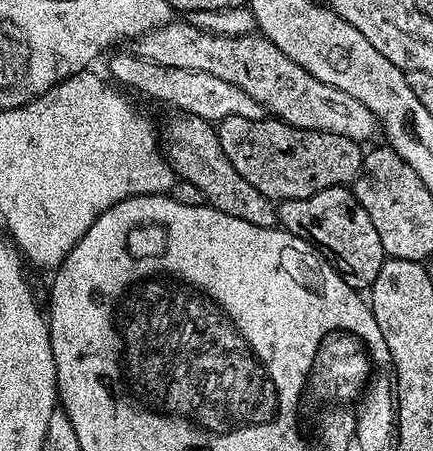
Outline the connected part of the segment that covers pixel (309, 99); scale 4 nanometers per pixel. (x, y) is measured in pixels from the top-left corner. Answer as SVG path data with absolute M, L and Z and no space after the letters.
M175 18L165 26L154 28L152 32L146 32L145 35L134 41L134 55L161 66L173 66L177 70L197 70L205 74L213 74L213 78L225 78L225 82L233 82L233 86L245 90L245 94L249 94L249 98L262 104L272 117L284 120L287 124L292 124L294 128L341 134L345 138L360 142L366 142L374 132L377 132L377 121L374 114L365 106L361 106L361 102L357 102L357 98L345 94L345 90L337 90L337 86L329 86L325 82L313 78L313 74L309 74L309 70L297 66L297 62L293 62L288 56L281 54L281 50L277 50L277 46L273 46L273 42L269 42L262 34L214 36L213 33L205 32L197 27L194 22L187 21L186 24L183 20L186 19Z

